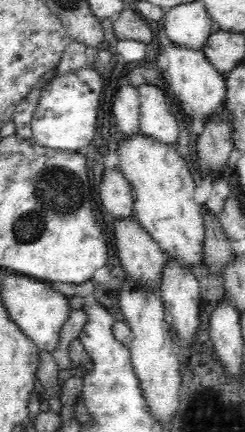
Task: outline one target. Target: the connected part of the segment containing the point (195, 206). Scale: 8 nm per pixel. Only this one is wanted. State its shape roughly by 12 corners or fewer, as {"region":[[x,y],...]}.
{"region":[[119,135],[133,214],[172,260],[202,261],[203,216],[175,144]]}

